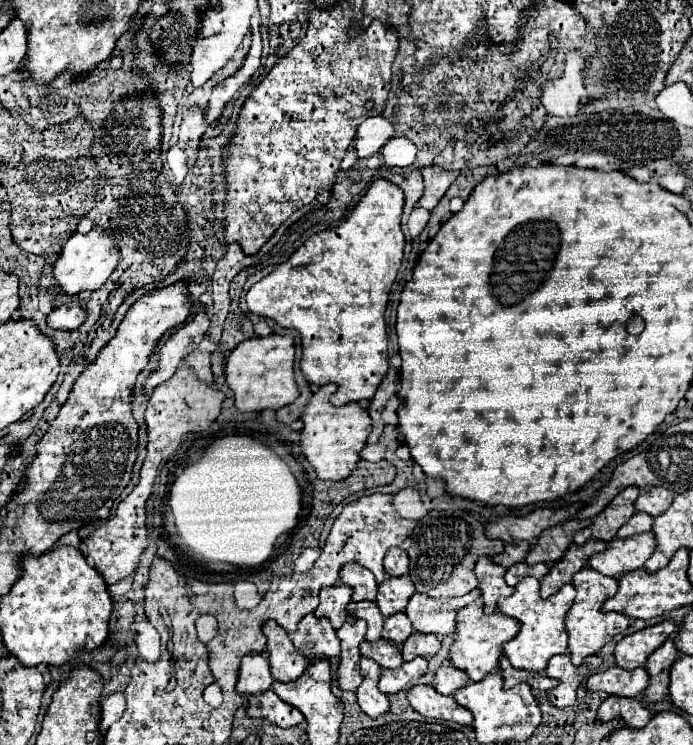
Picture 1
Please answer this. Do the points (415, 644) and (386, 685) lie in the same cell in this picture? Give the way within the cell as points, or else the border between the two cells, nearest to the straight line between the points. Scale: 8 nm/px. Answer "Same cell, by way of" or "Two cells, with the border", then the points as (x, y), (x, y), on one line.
Two cells, with the border (403, 662), (412, 661), (412, 659), (418, 657), (424, 657), (424, 659), (428, 660)

